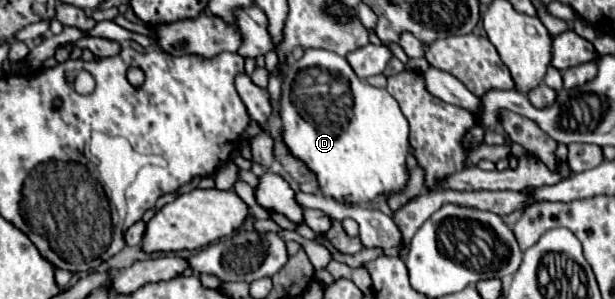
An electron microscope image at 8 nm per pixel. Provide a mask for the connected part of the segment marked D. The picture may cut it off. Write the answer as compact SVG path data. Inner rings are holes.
M305 50L301 60L295 60L283 78L283 94L279 116L283 122L283 144L289 154L301 160L313 174L319 184L319 192L341 204L357 206L371 204L375 198L391 194L401 194L409 182L407 154L409 154L409 124L399 108L399 102L381 88L375 88L363 82L347 58L329 52L329 50ZM333 84L345 84L343 94L333 92Z

